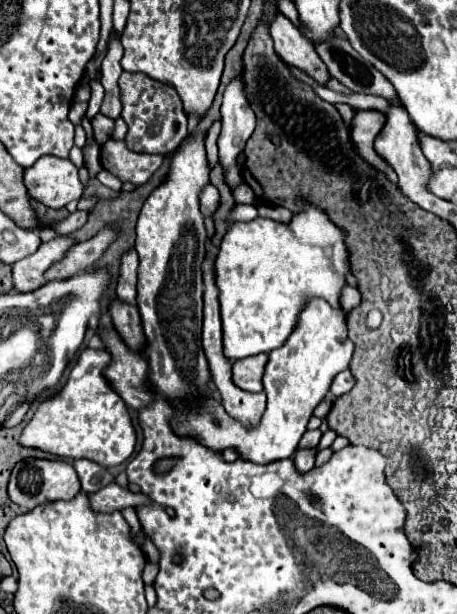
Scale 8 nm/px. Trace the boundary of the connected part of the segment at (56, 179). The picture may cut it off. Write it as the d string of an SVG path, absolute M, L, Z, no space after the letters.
M52 155L40 157L32 167L26 169L24 185L28 187L28 193L32 199L42 201L46 207L52 207L52 209L60 209L70 201L78 201L84 193L84 185L78 179L76 165L70 159L56 159Z

